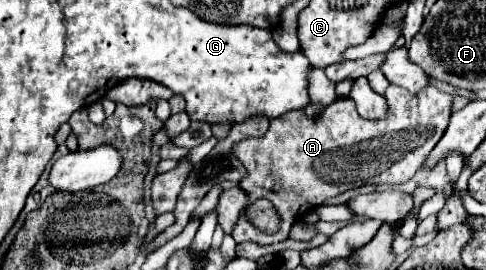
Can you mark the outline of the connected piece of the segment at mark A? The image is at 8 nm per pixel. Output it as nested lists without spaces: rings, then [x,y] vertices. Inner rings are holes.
[[[389,85],[389,89],[385,91],[385,99],[387,99],[389,109],[383,119],[371,121],[362,118],[356,111],[355,103],[349,97],[345,97],[345,99],[337,99],[335,103],[331,103],[327,111],[323,111],[323,114],[313,119],[309,119],[305,111],[301,109],[289,111],[287,115],[281,115],[279,119],[271,121],[271,127],[263,139],[245,139],[243,143],[239,143],[239,147],[235,147],[235,153],[247,169],[247,175],[239,181],[239,187],[247,193],[247,201],[245,201],[243,211],[239,213],[239,219],[233,227],[231,237],[237,243],[243,243],[243,241],[259,243],[259,241],[271,241],[273,235],[277,235],[277,233],[259,231],[247,219],[247,213],[245,213],[247,207],[259,199],[271,201],[271,205],[275,207],[281,219],[281,227],[279,227],[281,231],[283,227],[287,227],[287,223],[293,225],[293,221],[301,219],[301,215],[313,211],[315,207],[323,205],[329,197],[335,197],[343,191],[349,191],[349,189],[355,189],[367,183],[397,185],[397,183],[409,181],[417,173],[417,169],[423,165],[423,159],[427,159],[431,149],[443,137],[449,125],[453,99],[449,93],[437,89],[435,85],[427,85],[415,95],[405,91],[403,87]]]

